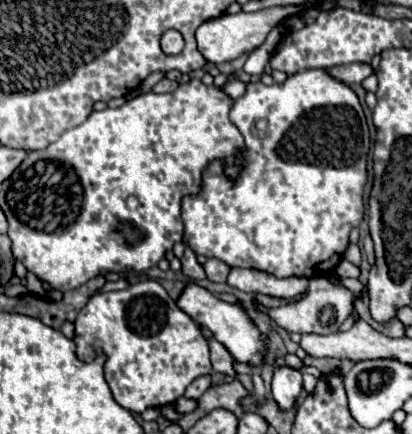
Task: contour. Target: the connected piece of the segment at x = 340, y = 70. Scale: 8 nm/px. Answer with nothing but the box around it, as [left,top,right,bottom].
[326,63,372,85]

